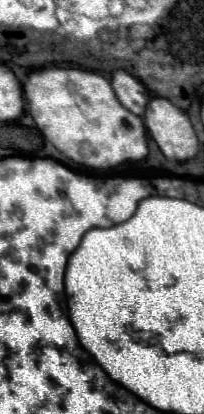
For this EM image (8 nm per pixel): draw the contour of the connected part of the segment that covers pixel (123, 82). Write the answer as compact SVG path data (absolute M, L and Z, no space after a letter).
M117 70L113 74L113 78L111 78L111 86L113 86L115 94L117 94L117 100L125 108L129 108L137 116L143 116L145 106L149 102L149 92L137 78L127 74L125 70Z

